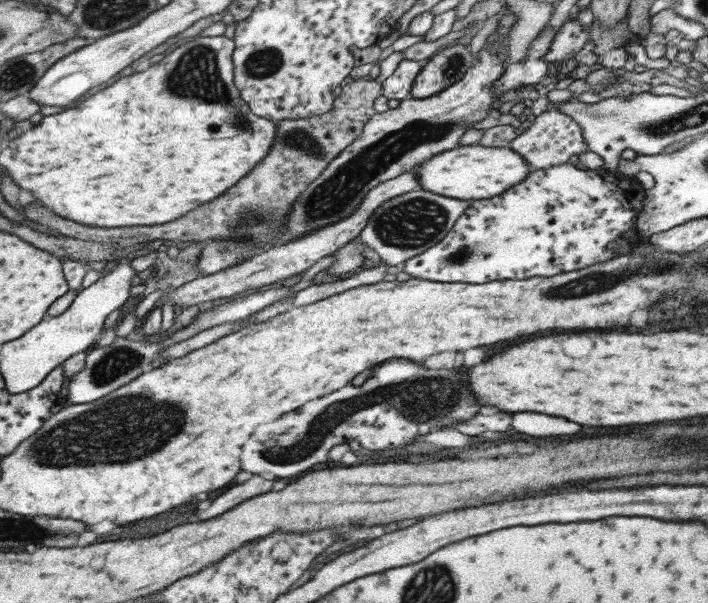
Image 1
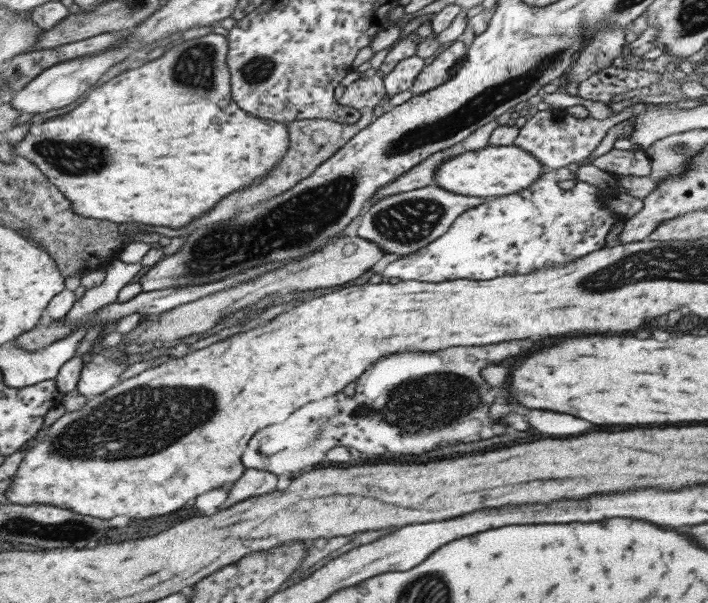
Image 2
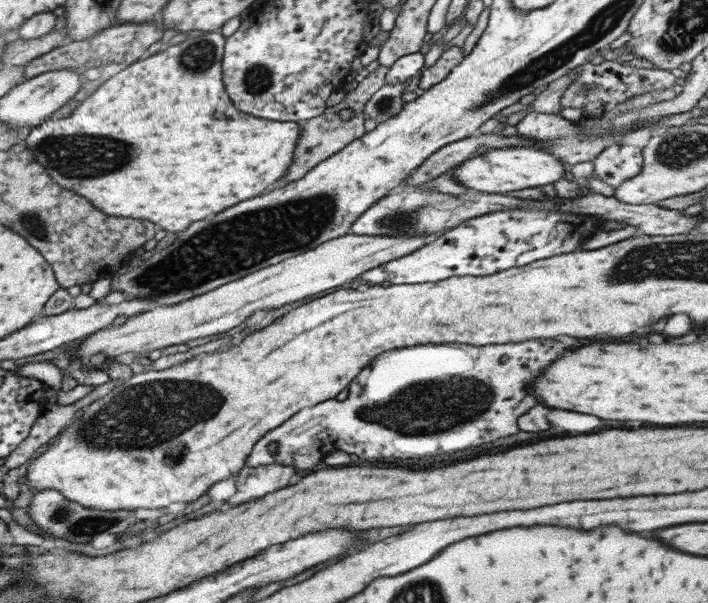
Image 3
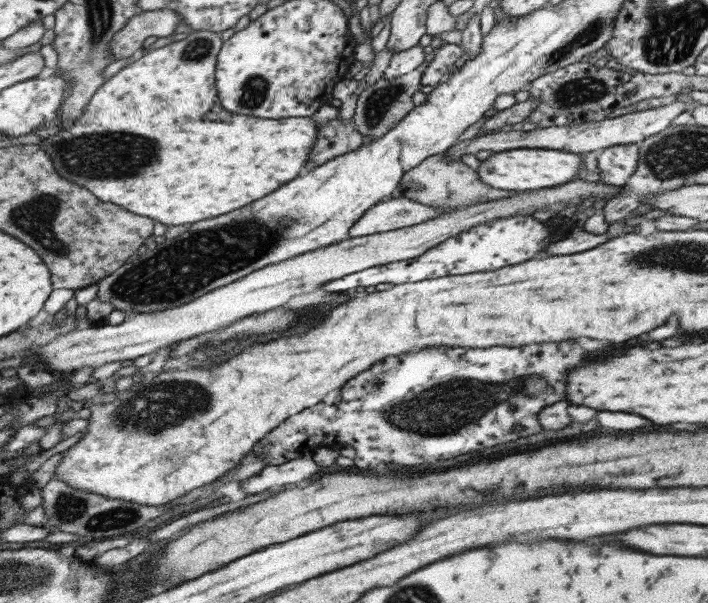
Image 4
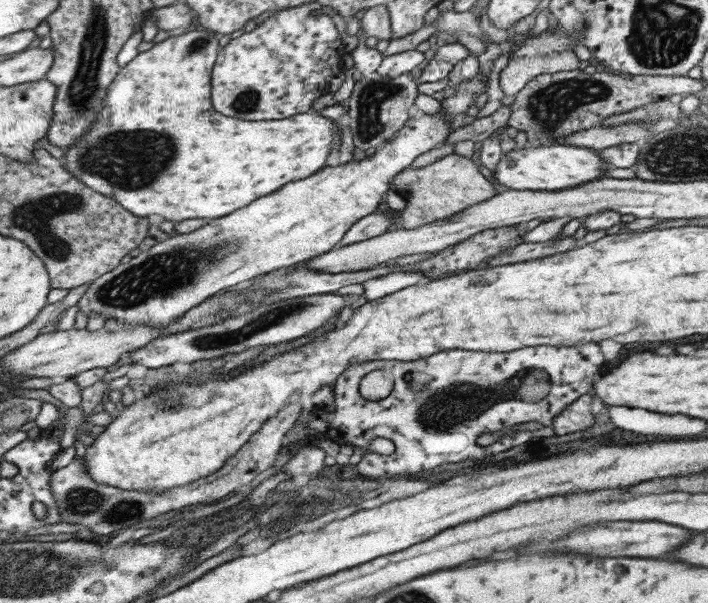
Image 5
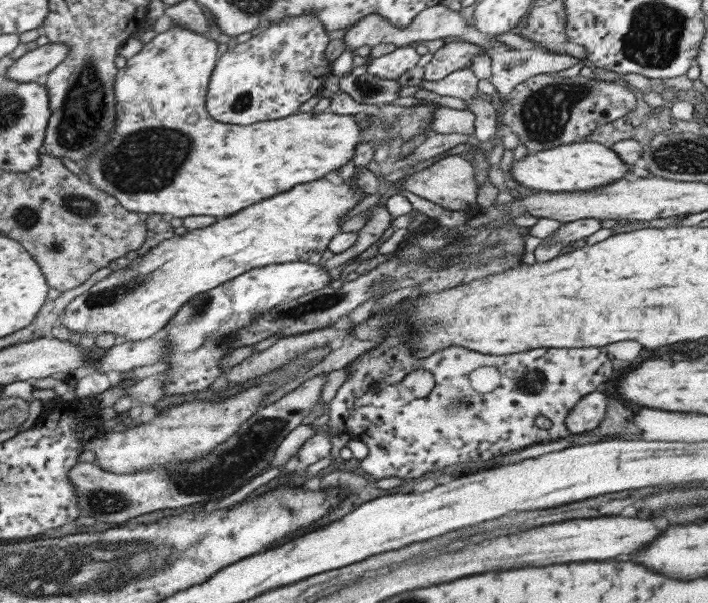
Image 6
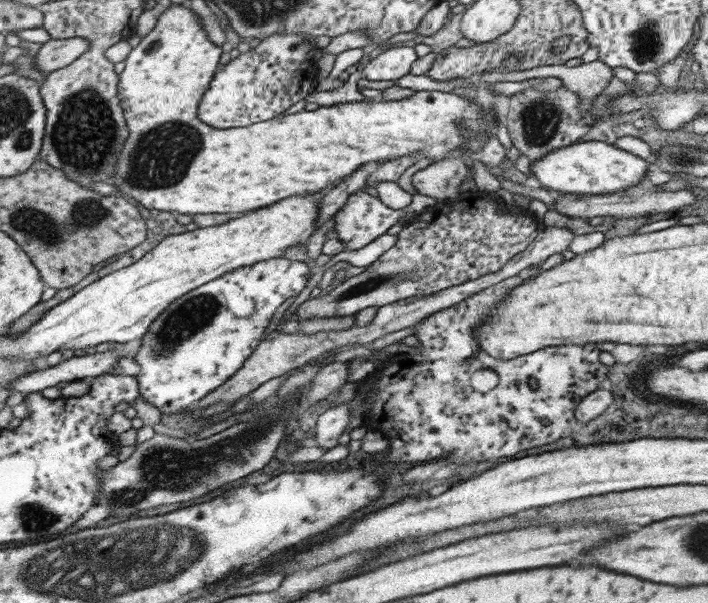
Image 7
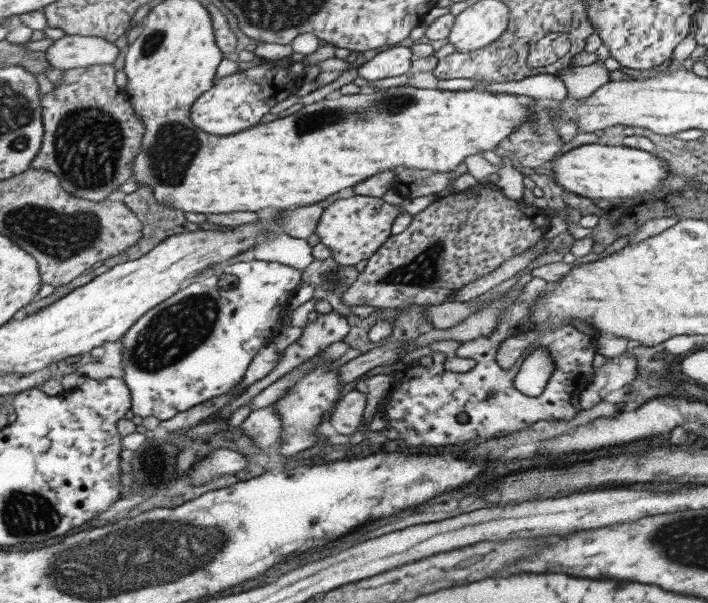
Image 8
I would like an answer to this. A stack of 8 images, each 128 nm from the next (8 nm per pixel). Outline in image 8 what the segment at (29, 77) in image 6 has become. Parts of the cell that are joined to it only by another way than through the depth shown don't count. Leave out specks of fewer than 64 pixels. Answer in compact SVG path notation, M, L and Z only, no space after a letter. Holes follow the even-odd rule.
M63 35L47 47L44 58L49 66L67 70L89 65L111 65L119 51L114 43L99 37Z

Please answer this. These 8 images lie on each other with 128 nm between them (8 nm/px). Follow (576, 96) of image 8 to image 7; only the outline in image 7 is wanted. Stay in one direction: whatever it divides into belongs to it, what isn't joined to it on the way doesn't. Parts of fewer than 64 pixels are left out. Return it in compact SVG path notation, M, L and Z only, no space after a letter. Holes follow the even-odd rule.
M599 59L589 63L579 63L577 66L569 64L554 64L538 66L529 70L519 70L513 72L500 72L493 70L489 73L481 74L477 81L492 84L495 82L523 82L523 80L533 80L533 78L559 78L561 84L569 91L579 95L579 111L589 113L591 103L599 96L599 93L607 86L612 77L611 69L605 66Z

